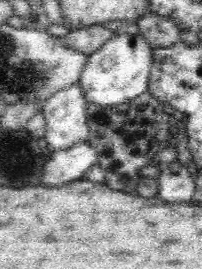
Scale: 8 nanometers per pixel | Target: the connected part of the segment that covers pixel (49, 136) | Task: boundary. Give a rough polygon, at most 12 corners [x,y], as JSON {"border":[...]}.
{"border":[[80,82],[43,103],[50,151],[89,137],[88,98]]}

